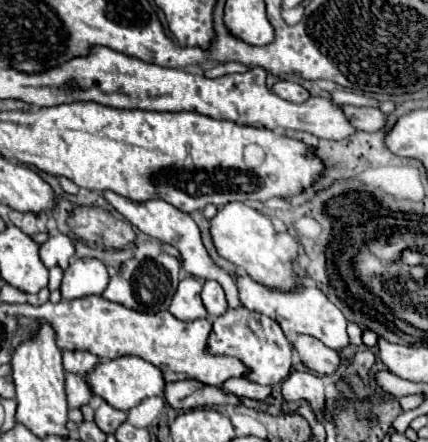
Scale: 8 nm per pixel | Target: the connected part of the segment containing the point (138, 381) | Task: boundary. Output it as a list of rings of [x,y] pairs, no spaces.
[[[119,356],[109,362],[99,362],[85,376],[85,382],[89,384],[93,394],[101,396],[105,402],[109,402],[117,410],[129,410],[129,408],[137,406],[143,398],[149,398],[149,396],[161,396],[163,388],[165,388],[161,370],[137,356]]]

